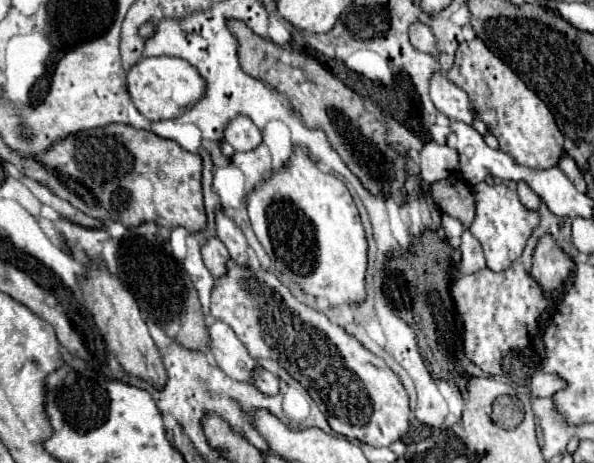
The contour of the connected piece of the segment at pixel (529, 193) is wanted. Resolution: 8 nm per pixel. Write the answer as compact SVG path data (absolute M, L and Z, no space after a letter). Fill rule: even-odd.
M519 184L519 186L517 186L517 192L519 192L519 198L521 198L521 204L523 204L527 210L537 210L537 208L539 208L541 200L539 200L539 196L537 196L527 184Z

